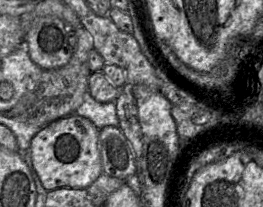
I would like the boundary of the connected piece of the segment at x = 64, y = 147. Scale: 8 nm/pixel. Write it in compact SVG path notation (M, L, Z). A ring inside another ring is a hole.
M74 113L50 123L32 138L29 153L46 191L57 188L83 189L103 173L98 136L99 129L89 119Z

